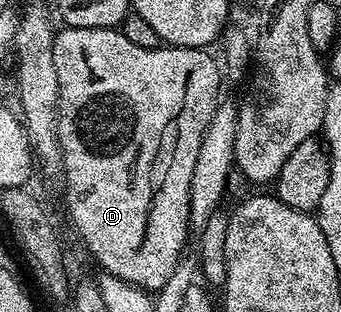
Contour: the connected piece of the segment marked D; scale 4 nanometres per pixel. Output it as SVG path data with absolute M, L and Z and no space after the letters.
M60 27L55 33L55 41L53 42L53 66L57 66L57 86L59 87L59 145L61 146L61 154L63 155L63 178L61 187L67 191L67 212L71 215L71 224L79 231L79 236L83 239L85 247L91 251L91 256L104 268L108 277L114 278L123 284L136 284L137 287L144 290L157 290L161 286L165 286L165 282L169 282L169 274L173 274L173 270L179 265L179 260L185 255L183 248L187 244L187 236L189 237L189 181L193 178L193 165L197 163L197 150L201 150L201 138L205 138L205 130L209 126L209 122L213 118L215 108L221 99L219 93L219 66L220 61L210 56L210 51L202 48L176 48L174 46L158 46L155 48L145 49L137 46L134 42L129 42L119 28L68 28Z

